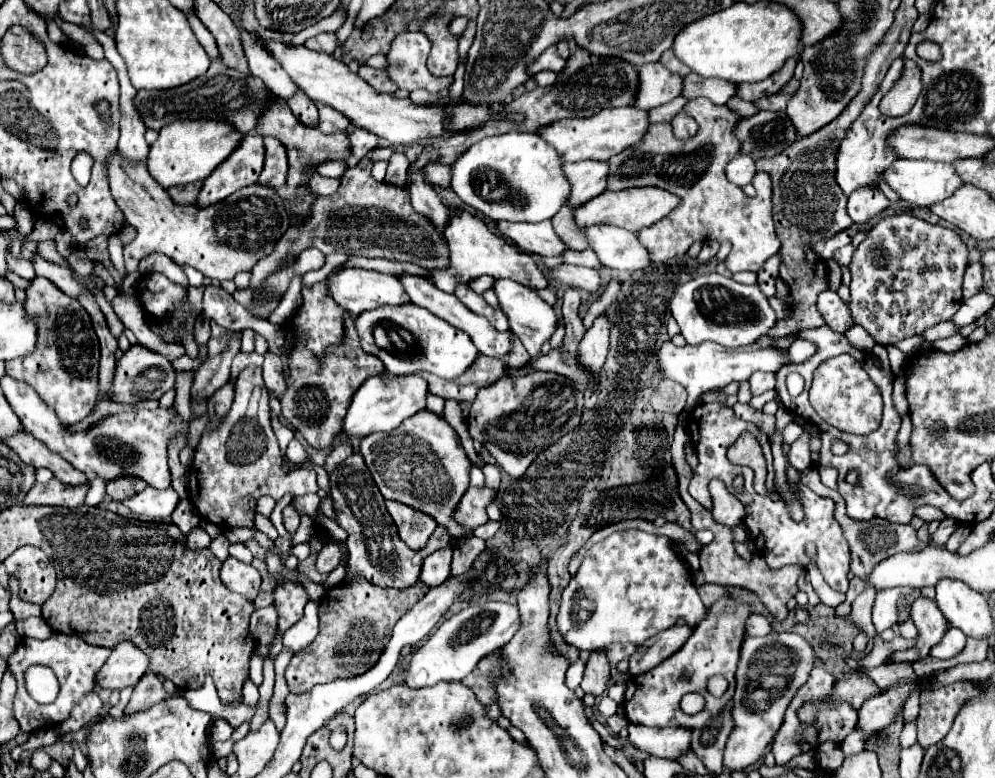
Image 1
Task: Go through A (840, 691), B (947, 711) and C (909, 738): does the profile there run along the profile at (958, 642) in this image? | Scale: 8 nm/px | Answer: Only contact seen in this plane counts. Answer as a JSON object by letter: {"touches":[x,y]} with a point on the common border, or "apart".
{"A":"apart","B":"apart","C":"apart"}

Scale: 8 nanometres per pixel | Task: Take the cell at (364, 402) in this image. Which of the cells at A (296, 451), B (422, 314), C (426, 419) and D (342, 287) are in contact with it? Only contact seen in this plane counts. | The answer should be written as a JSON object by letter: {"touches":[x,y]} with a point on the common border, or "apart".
{"A":"apart","B":{"touches":[404,374]},"C":{"touches":[396,427]},"D":"apart"}

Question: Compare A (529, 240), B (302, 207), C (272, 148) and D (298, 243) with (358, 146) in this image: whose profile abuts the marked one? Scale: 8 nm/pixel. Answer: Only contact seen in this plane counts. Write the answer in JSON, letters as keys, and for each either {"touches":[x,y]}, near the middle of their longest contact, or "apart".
{"A":"apart","B":{"touches":[350,146]},"C":"apart","D":{"touches":[357,162]}}

